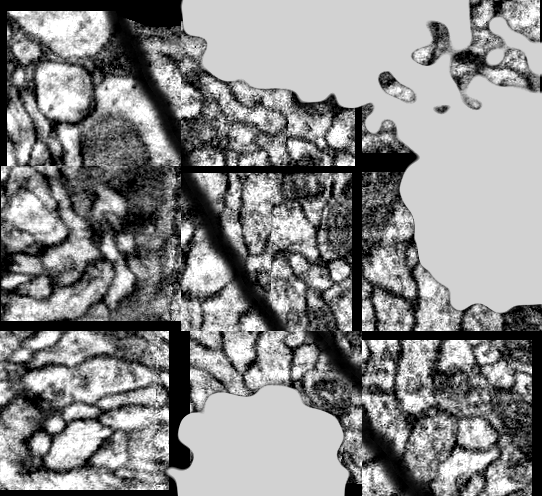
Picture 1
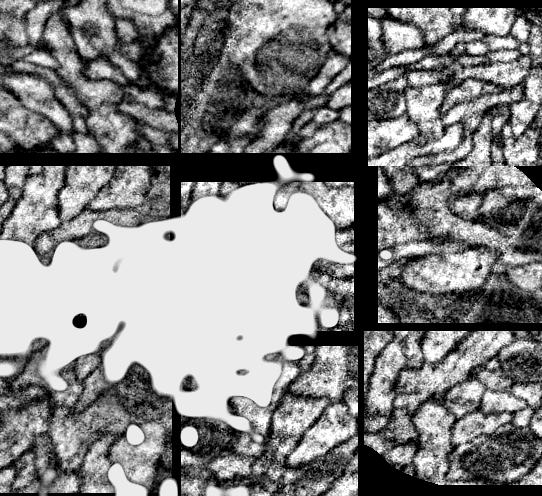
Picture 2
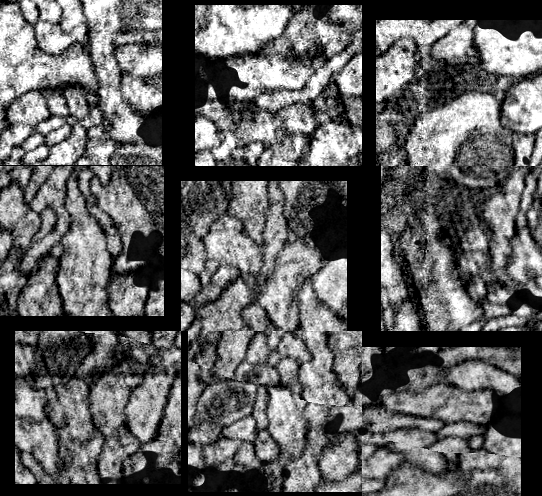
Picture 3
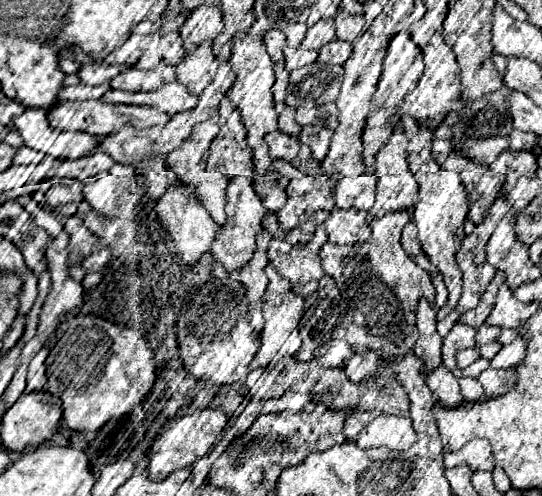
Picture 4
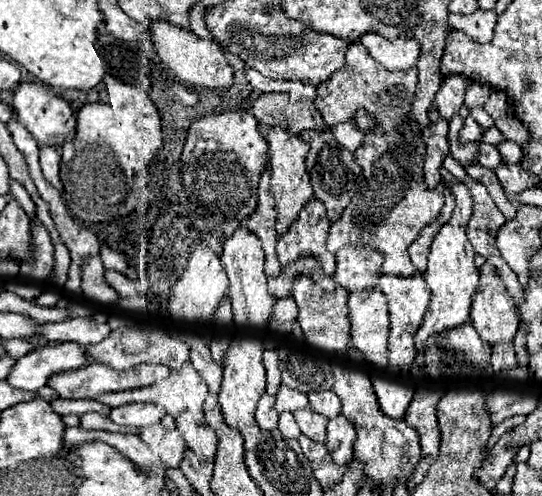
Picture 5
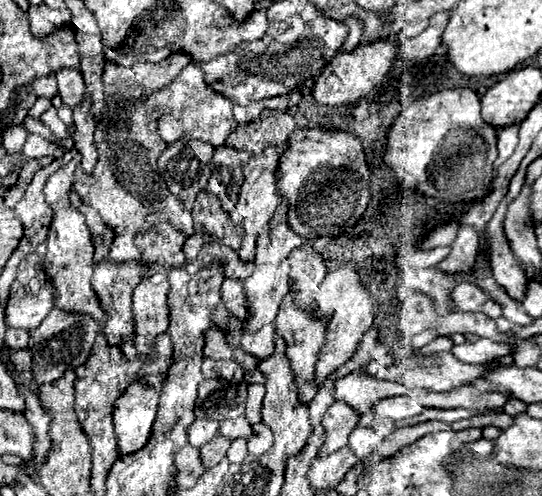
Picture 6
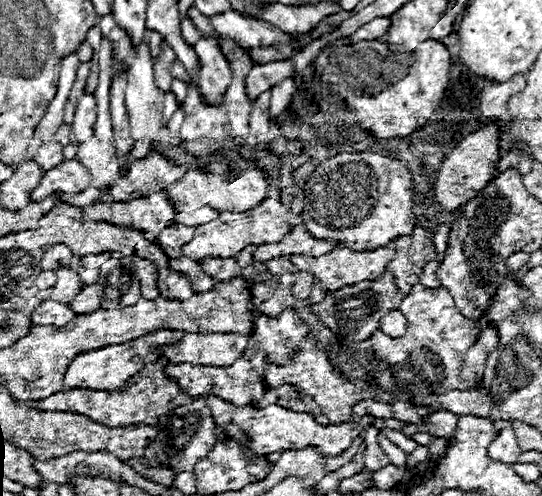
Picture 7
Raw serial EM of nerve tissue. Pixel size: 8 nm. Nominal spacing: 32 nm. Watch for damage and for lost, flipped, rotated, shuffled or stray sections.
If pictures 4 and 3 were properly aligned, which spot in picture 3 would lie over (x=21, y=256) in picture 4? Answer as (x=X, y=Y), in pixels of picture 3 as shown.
(x=541, y=251)

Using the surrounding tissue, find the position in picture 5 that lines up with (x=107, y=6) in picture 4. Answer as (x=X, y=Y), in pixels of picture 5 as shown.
(x=108, y=495)

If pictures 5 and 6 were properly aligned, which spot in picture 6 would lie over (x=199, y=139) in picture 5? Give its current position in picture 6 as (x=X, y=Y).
(x=349, y=156)

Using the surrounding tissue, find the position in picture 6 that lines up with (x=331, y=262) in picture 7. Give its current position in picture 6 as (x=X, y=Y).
(x=261, y=213)

